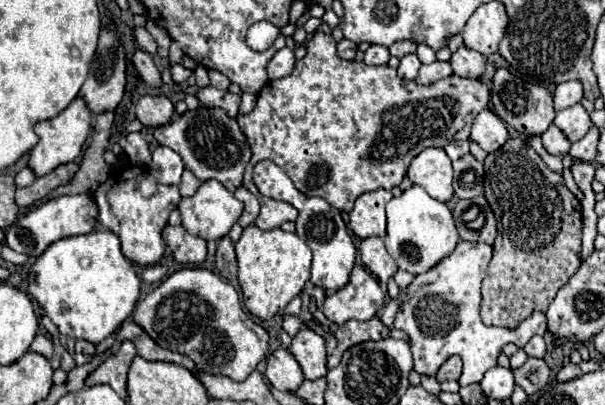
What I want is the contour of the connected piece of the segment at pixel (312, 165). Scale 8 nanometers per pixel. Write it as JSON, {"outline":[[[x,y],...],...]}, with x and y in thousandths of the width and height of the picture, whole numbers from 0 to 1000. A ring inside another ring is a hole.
{"outline":[[[521,81],[521,91],[507,96],[504,111],[507,111],[507,136],[504,136],[498,151],[488,156],[484,180],[474,185],[474,190],[468,190],[468,195],[445,200],[445,205],[431,220],[431,230],[425,235],[425,259],[421,259],[421,269],[418,269],[415,279],[408,279],[408,284],[392,284],[392,304],[395,304],[398,323],[405,328],[408,353],[412,353],[412,363],[415,363],[415,378],[418,378],[418,383],[415,383],[415,398],[412,398],[408,412],[405,412],[402,462],[412,467],[412,472],[428,491],[428,501],[431,501],[431,526],[428,526],[421,556],[425,556],[428,565],[438,565],[438,570],[441,570],[441,565],[458,565],[458,560],[461,560],[464,551],[471,551],[474,541],[478,541],[478,546],[488,546],[491,526],[488,526],[488,511],[484,511],[484,506],[464,501],[464,496],[455,496],[455,491],[445,491],[445,486],[435,486],[435,481],[425,472],[415,427],[418,427],[418,412],[421,412],[428,398],[435,398],[435,393],[451,398],[455,407],[461,407],[461,412],[474,427],[478,442],[484,442],[484,452],[488,452],[488,462],[491,462],[494,472],[501,472],[501,477],[507,477],[507,481],[527,481],[527,486],[540,491],[547,511],[577,526],[577,521],[583,516],[583,501],[587,501],[587,491],[590,491],[593,481],[610,477],[610,472],[623,472],[623,467],[650,467],[650,462],[663,457],[663,447],[666,447],[666,437],[673,432],[673,417],[676,417],[676,407],[679,407],[679,393],[689,388],[699,368],[706,368],[706,363],[732,363],[732,343],[739,343],[739,348],[745,348],[745,343],[775,343],[775,323],[779,323],[779,309],[782,309],[785,289],[788,289],[798,269],[805,269],[805,259],[808,259],[808,215],[805,215],[805,205],[795,200],[795,195],[772,195],[772,190],[759,190],[759,185],[742,185],[742,190],[726,195],[726,200],[719,200],[719,205],[712,205],[712,210],[689,210],[686,200],[666,200],[666,195],[660,195],[656,180],[653,180],[653,170],[646,170],[643,160],[610,165],[610,160],[593,156],[593,151],[567,151],[567,146],[560,146],[560,141],[557,141],[557,106],[550,101],[550,91],[540,91],[540,86],[534,86],[534,81],[527,81],[527,86]]]}

